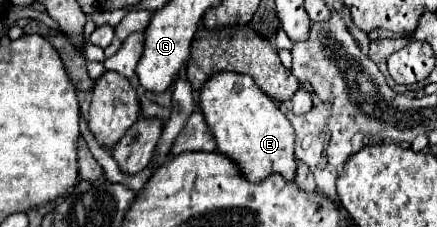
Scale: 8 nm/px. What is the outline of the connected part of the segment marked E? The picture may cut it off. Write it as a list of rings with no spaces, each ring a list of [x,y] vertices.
[[[219,71],[211,75],[199,91],[199,109],[203,111],[205,123],[217,141],[217,151],[233,159],[247,179],[257,183],[271,173],[281,173],[285,179],[295,177],[293,127],[277,103],[259,91],[257,83],[253,83],[249,75],[233,71]]]

